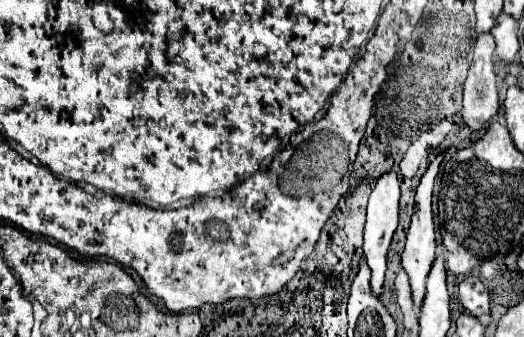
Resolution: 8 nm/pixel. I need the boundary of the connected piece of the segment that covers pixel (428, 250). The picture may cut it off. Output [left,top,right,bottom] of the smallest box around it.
[402,152,446,306]

